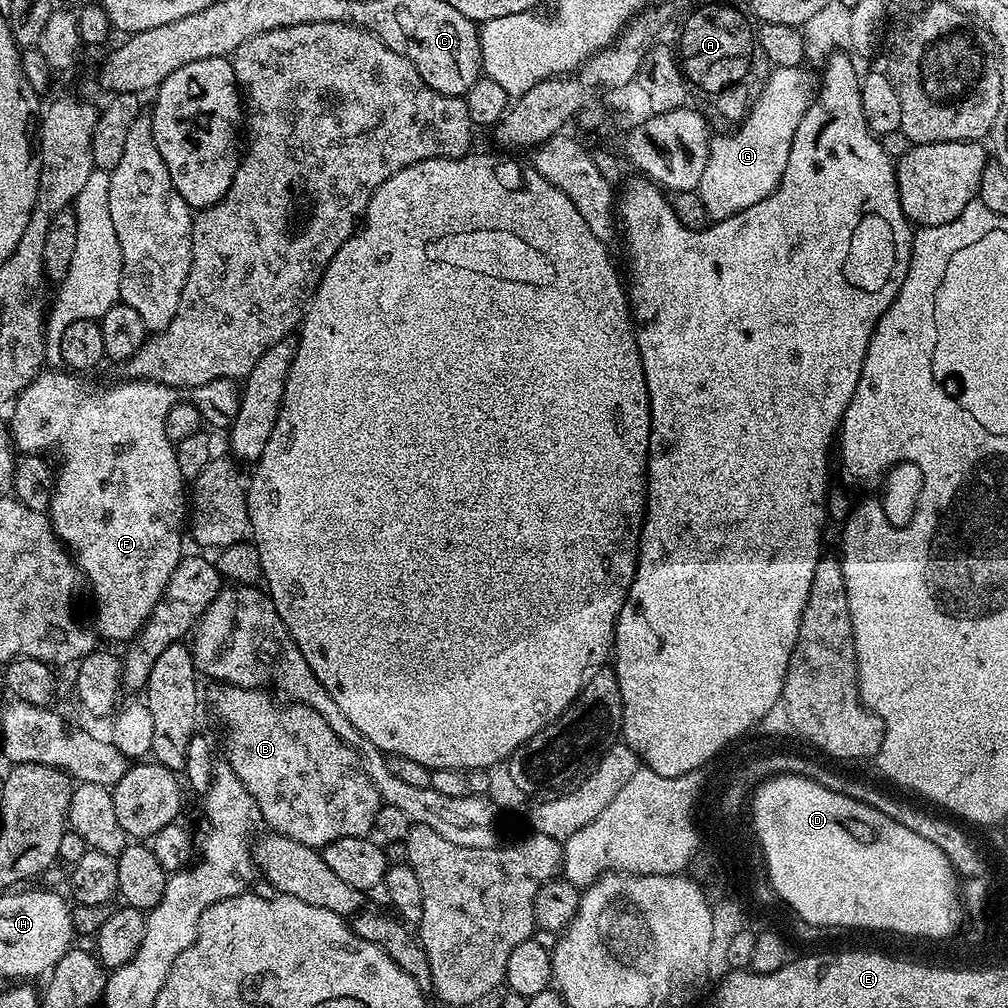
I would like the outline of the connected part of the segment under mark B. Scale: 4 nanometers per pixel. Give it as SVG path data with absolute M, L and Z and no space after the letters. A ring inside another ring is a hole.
M217 688L220 689L216 692L216 712L228 719L228 737L224 740L226 763L256 799L261 821L268 824L271 831L281 832L317 850L338 838L371 833L382 803L378 790L374 782L370 782L360 756L330 730L330 722L326 722L318 710L306 704L283 704L258 688Z

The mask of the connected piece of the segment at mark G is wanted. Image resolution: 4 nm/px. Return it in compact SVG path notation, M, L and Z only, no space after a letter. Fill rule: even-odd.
M807 67L777 68L769 71L764 89L758 99L752 104L747 117L739 121L737 132L729 136L711 137L708 145L708 161L706 170L702 170L702 182L699 186L702 202L706 202L706 210L713 221L725 220L728 216L738 214L754 202L762 202L780 184L782 174L786 170L786 158L790 158L790 146L794 138L794 130L798 130L798 122L806 114L806 110L812 105L814 99L814 76L807 72Z

